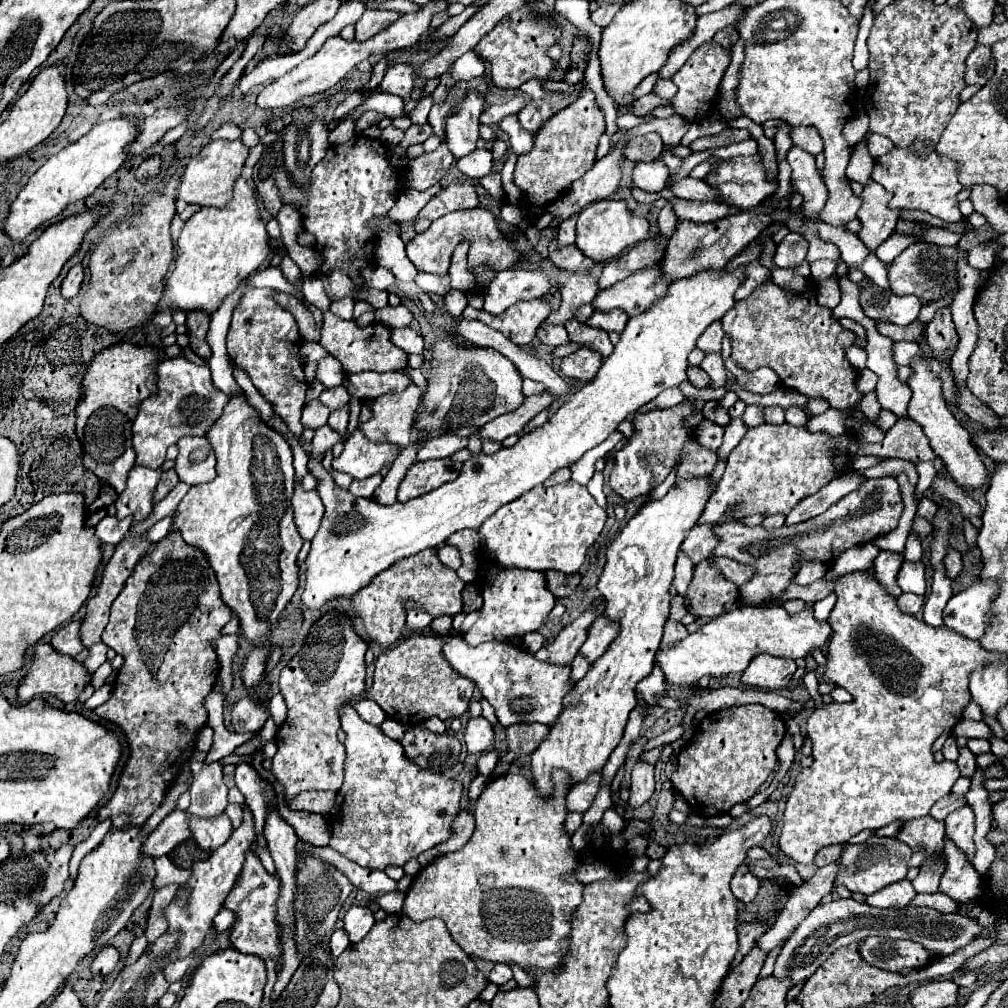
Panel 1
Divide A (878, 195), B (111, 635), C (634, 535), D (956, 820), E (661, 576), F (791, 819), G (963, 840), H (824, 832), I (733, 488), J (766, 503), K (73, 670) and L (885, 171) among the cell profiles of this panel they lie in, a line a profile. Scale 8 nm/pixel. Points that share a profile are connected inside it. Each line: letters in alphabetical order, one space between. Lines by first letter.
A
B
C E
D G
F H
I J
K
L

